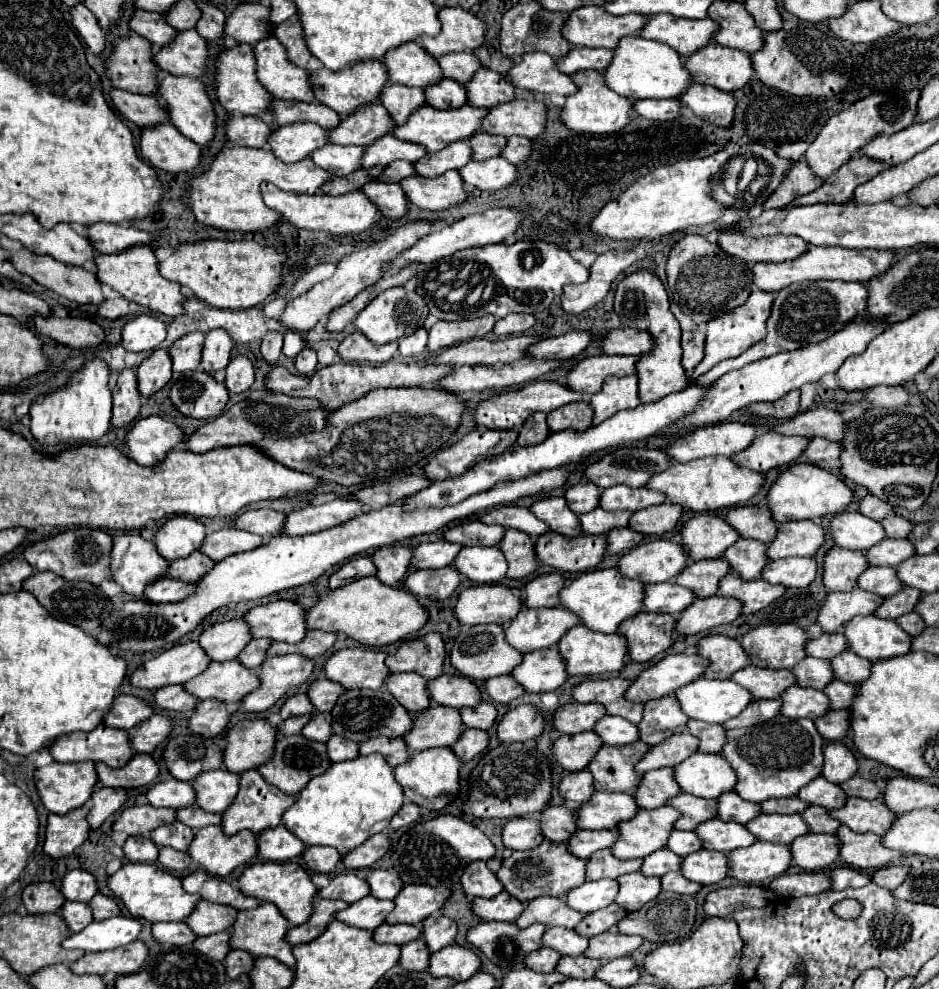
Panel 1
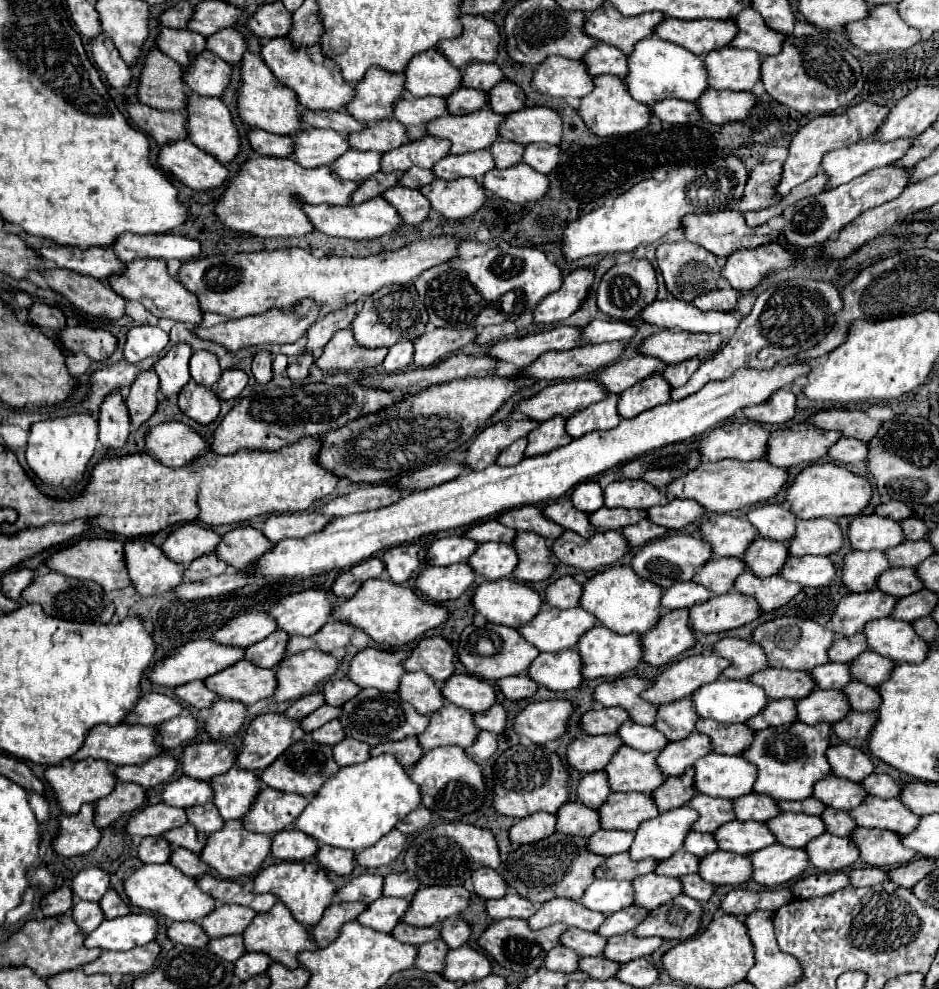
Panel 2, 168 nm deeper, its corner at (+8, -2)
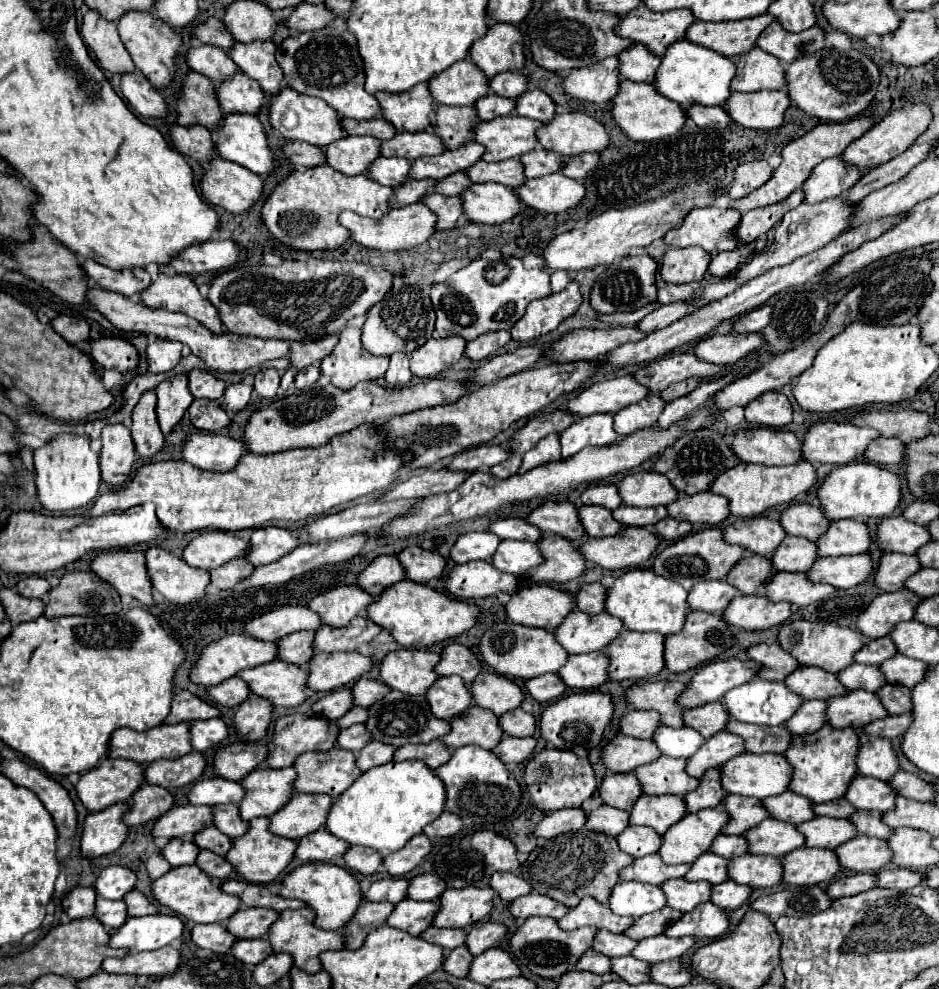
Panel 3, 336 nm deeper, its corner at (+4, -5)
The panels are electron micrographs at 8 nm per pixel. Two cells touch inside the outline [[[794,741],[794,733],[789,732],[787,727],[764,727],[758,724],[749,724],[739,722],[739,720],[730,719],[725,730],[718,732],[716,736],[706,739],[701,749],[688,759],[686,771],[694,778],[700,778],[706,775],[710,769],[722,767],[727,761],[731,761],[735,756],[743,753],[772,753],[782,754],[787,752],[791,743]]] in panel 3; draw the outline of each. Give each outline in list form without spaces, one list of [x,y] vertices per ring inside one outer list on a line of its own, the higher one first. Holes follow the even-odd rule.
[[[730,719],[725,730],[745,739],[746,753],[784,755],[794,741],[794,733],[784,726],[764,727]]]
[[[723,730],[706,739],[701,749],[688,759],[686,771],[694,778],[701,779],[710,769],[722,767],[722,764],[743,753],[746,753],[745,739]]]

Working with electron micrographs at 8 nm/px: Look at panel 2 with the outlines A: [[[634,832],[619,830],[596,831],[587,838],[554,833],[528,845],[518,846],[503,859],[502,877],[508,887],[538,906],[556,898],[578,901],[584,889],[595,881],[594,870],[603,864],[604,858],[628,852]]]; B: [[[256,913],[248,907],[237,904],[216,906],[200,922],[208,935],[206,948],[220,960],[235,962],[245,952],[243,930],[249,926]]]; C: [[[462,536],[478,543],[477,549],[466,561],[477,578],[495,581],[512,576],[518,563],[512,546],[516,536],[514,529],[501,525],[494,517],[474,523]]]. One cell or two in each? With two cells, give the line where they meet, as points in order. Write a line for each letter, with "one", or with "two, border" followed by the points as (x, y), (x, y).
A: two, border (586, 838), (586, 850), (604, 857)
B: two, border (241, 935), (216, 936), (209, 940)
C: two, border (478, 544), (491, 540), (511, 544)

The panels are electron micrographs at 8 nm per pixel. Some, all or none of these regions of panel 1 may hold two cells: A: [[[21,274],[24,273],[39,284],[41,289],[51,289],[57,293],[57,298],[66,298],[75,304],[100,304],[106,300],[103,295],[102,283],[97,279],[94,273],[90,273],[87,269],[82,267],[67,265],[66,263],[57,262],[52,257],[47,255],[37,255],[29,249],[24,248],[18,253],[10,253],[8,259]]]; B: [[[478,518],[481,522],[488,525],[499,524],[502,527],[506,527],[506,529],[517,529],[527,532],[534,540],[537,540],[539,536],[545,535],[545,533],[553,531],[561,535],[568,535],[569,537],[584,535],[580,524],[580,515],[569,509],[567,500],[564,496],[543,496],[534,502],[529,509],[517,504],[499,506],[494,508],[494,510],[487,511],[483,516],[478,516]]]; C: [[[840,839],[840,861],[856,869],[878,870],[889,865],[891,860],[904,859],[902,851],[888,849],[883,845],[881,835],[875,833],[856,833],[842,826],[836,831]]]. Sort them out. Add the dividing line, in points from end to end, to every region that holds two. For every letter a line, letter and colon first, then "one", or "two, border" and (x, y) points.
A: one
B: two, border (530, 508), (541, 520), (551, 531)
C: one

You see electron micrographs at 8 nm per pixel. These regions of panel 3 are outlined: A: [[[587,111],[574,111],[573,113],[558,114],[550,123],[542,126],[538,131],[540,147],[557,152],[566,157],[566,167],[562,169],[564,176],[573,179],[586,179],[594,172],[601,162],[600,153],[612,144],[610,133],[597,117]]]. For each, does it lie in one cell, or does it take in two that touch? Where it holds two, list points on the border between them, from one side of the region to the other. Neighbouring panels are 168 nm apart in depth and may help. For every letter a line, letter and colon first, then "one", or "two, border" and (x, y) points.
A: two, border (599, 153), (596, 151), (583, 152), (566, 158)

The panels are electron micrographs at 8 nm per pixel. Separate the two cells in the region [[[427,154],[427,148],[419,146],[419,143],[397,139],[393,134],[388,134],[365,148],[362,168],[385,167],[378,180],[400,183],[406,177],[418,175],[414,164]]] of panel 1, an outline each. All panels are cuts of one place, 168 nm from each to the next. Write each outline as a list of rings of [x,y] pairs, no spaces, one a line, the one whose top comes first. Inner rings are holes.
[[[388,134],[365,148],[361,160],[362,168],[369,169],[376,166],[387,168],[390,163],[397,160],[415,164],[427,154],[427,148],[419,146],[419,143],[397,139],[393,134]]]
[[[397,160],[394,163],[390,163],[387,168],[384,169],[384,173],[380,175],[378,180],[386,183],[400,183],[406,177],[418,175],[415,170],[414,164],[405,160]]]

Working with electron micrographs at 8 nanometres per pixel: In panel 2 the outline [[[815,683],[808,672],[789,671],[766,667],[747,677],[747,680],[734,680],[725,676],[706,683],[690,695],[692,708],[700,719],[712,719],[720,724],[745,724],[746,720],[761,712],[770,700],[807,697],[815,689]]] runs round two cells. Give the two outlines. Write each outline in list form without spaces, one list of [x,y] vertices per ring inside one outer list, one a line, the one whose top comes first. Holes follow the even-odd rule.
[[[766,667],[747,677],[750,684],[760,686],[769,700],[807,697],[816,688],[808,672]]]
[[[722,675],[720,678],[715,679],[715,681],[706,683],[701,688],[696,689],[690,695],[690,698],[696,716],[700,717],[700,719],[712,719],[712,721],[717,721],[720,724],[745,724],[746,720],[761,712],[770,701],[765,692],[763,692],[762,687],[752,685],[748,680],[734,680]]]

